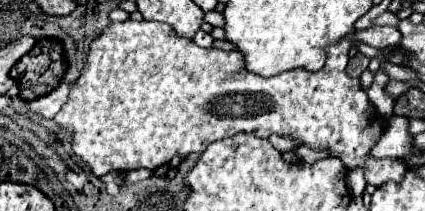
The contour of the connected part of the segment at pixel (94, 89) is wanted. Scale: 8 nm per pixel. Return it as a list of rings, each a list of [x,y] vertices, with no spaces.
[[[131,18],[125,22],[111,22],[91,42],[87,64],[75,80],[69,100],[61,106],[53,120],[71,134],[75,156],[79,156],[95,176],[103,176],[111,170],[155,170],[169,164],[173,156],[185,158],[193,152],[201,154],[211,142],[229,138],[237,132],[253,132],[257,138],[269,138],[271,134],[293,136],[305,146],[325,148],[331,156],[341,158],[349,170],[361,166],[369,184],[381,186],[389,180],[399,182],[407,170],[403,160],[375,160],[369,156],[369,150],[385,130],[385,122],[369,102],[367,92],[359,88],[359,80],[347,76],[345,72],[349,48],[351,42],[347,38],[337,46],[329,46],[327,64],[317,74],[289,70],[277,78],[261,78],[257,74],[249,74],[241,66],[241,54],[237,54],[237,50],[223,52],[215,48],[201,48],[191,38],[173,34],[173,30],[169,30],[163,22]]]

